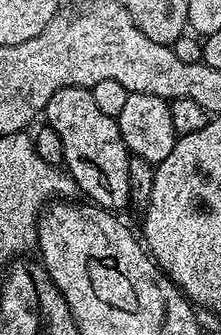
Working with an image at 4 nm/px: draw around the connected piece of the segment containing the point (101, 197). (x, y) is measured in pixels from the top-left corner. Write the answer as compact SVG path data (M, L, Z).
M62 87L50 95L42 114L43 120L62 139L64 165L66 172L81 194L93 205L111 211L128 209L128 149L120 134L120 128L114 117L104 114L94 103L91 89Z

